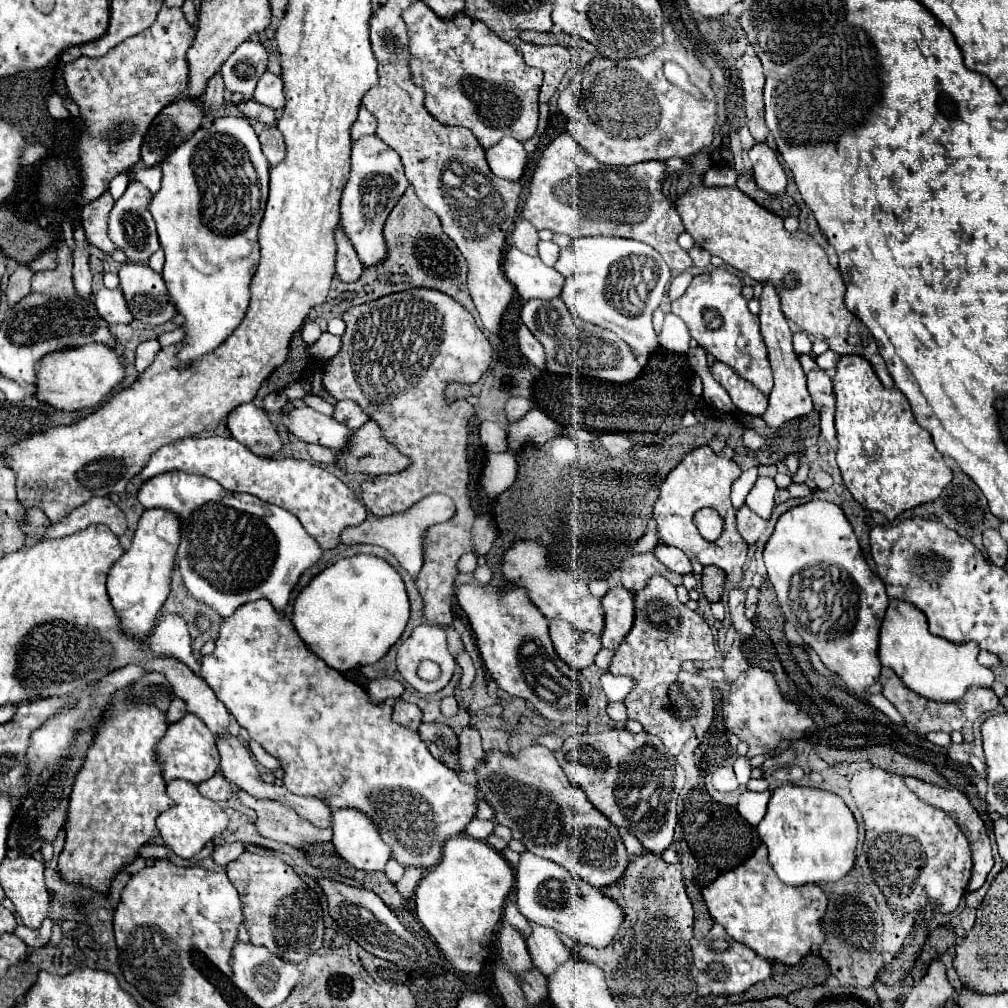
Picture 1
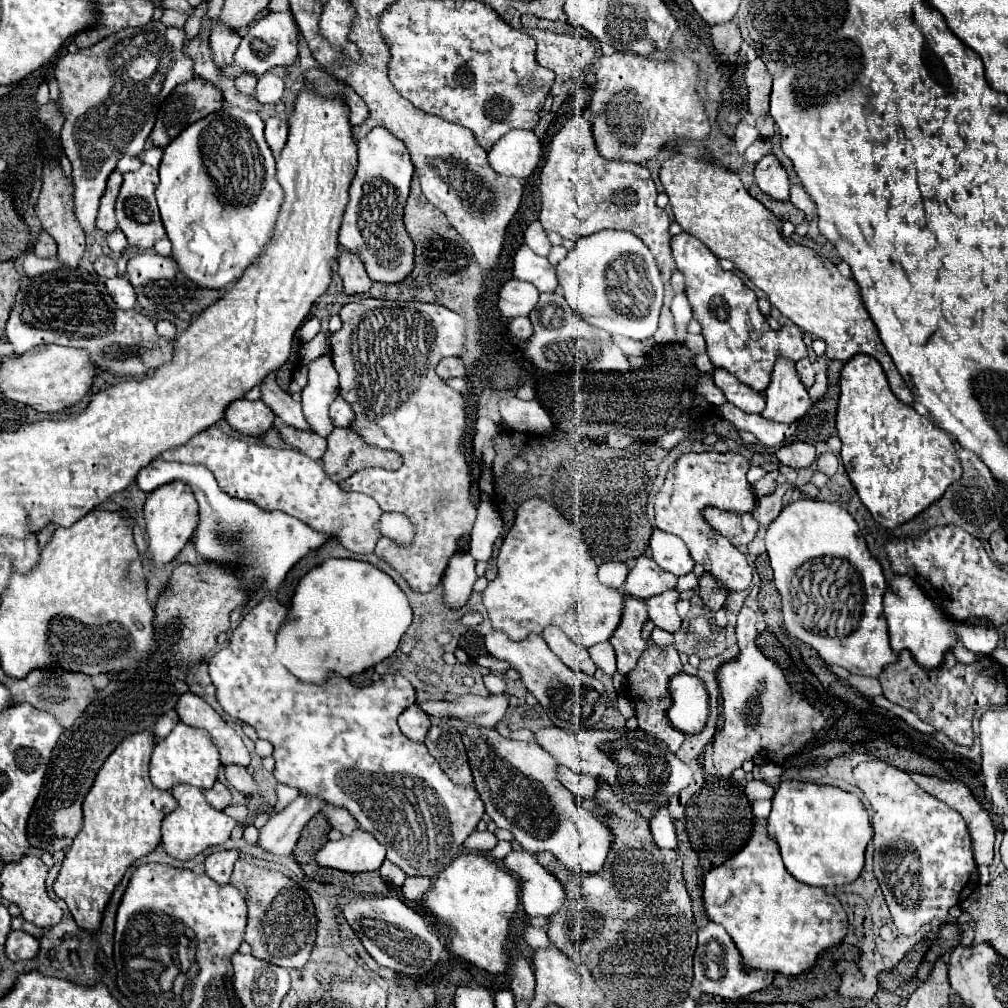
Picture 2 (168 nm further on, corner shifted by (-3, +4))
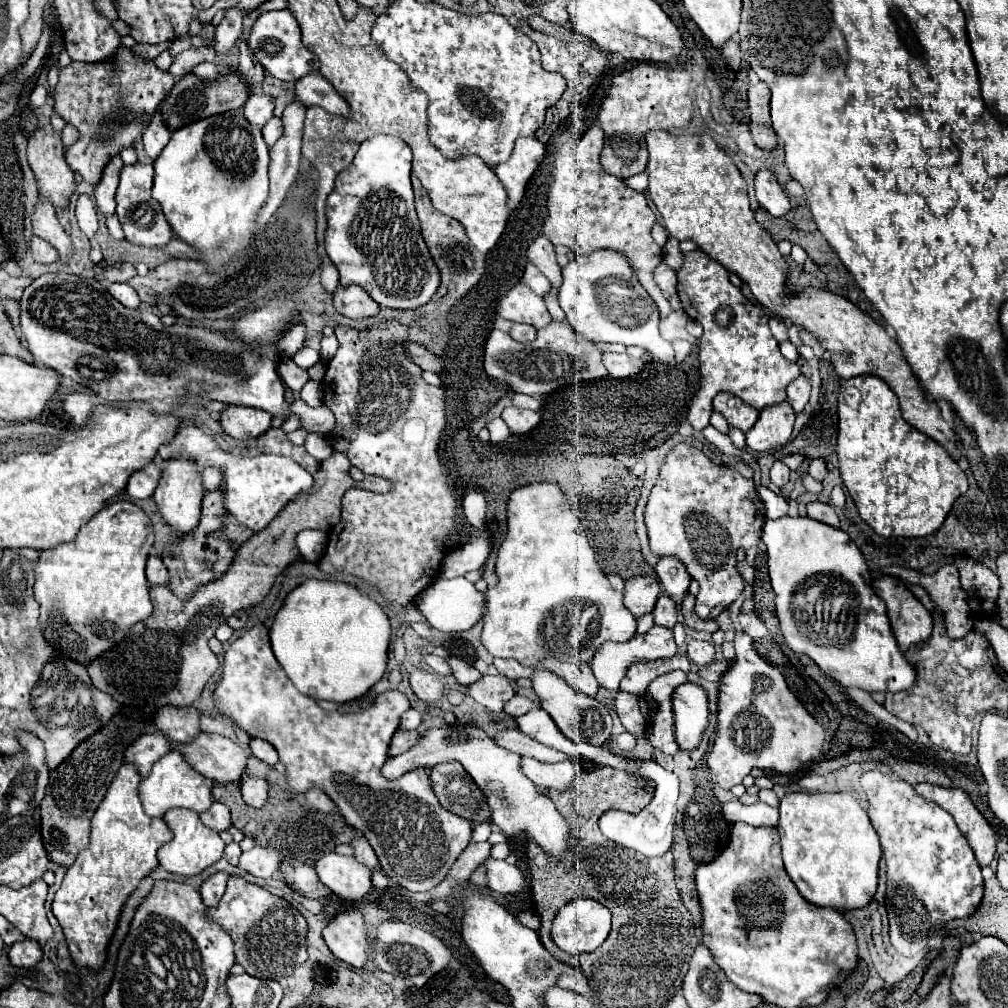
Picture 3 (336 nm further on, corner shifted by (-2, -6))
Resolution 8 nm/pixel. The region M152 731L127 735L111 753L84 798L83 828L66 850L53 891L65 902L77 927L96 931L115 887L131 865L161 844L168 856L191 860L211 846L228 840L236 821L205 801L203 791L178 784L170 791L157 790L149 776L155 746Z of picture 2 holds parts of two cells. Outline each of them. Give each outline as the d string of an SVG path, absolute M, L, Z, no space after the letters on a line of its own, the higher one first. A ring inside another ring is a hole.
M152 731L127 735L111 753L84 798L83 828L66 850L53 891L65 902L77 927L96 931L115 887L131 865L151 854L161 843L161 823L178 806L171 791L157 790L149 776L155 746Z
M178 784L170 790L178 804L173 812L167 814L161 823L161 845L168 856L177 860L191 860L211 846L221 845L228 840L236 821L223 811L212 808L205 801L203 791L195 786Z

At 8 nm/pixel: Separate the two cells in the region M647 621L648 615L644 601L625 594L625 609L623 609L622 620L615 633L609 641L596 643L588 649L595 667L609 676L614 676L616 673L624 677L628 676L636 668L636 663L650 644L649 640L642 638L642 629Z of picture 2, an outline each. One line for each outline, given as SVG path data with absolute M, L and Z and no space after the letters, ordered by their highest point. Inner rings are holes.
M625 594L622 620L609 638L616 653L616 673L628 676L647 650L649 640L642 638L642 629L648 621L644 601Z
M609 641L596 643L588 651L598 670L609 676L616 674L616 653Z

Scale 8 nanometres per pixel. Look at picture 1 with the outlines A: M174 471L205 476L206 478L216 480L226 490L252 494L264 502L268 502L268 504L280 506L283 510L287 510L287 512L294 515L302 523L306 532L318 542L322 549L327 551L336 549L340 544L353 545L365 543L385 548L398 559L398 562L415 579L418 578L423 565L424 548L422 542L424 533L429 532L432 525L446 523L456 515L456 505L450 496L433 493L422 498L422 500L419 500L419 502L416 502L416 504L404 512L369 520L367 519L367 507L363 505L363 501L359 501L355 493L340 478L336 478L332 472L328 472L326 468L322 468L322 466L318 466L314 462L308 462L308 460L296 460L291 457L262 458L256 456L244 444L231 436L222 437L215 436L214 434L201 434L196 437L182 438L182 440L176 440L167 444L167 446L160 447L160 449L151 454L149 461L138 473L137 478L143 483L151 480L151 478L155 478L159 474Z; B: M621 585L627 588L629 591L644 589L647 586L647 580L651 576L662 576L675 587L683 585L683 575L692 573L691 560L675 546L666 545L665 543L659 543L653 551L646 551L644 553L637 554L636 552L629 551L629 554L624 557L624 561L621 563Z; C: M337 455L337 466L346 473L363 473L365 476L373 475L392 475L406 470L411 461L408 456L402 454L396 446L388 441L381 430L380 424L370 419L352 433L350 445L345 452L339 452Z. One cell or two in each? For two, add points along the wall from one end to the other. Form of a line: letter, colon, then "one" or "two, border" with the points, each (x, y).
A: two, border (367, 519), (345, 528), (336, 539), (339, 544)
B: two, border (653, 551), (673, 572), (682, 575)
C: one

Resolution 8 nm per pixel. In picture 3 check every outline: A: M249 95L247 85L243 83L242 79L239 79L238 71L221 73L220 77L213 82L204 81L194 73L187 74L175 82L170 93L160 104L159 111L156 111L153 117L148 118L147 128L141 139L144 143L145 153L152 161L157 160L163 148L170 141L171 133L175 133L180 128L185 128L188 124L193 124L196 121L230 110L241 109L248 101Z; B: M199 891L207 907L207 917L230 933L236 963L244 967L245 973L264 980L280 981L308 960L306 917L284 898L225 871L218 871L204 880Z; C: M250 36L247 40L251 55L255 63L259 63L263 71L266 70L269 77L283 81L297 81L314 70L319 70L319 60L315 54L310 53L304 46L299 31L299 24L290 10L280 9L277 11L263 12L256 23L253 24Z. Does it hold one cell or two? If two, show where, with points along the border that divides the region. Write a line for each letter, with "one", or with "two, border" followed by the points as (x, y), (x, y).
A: two, border (159, 111), (162, 124), (171, 132)
B: two, border (229, 875), (226, 880), (225, 890), (220, 899), (215, 905), (207, 907)
C: one

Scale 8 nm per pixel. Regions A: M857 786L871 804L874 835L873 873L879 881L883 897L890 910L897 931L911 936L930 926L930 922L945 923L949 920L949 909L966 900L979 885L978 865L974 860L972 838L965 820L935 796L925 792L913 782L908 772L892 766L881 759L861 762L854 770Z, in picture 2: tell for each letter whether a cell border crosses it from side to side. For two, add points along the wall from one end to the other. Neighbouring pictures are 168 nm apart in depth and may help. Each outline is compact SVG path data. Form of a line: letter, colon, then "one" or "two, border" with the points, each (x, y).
A: one

